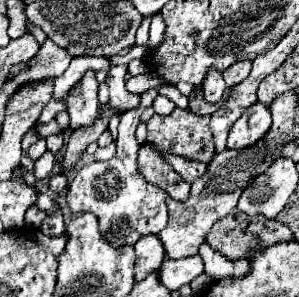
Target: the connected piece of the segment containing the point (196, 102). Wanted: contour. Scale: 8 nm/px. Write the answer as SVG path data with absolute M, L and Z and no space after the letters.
M195 92L195 96L191 96L191 98L189 98L189 110L191 110L191 112L197 112L197 114L207 114L207 116L209 116L209 114L213 114L213 112L215 112L215 108L217 108L217 106L221 106L221 104L223 104L223 100L219 100L217 104L211 104L211 106L209 106L209 104L205 104L205 100L203 100L203 94L201 94L201 92Z

